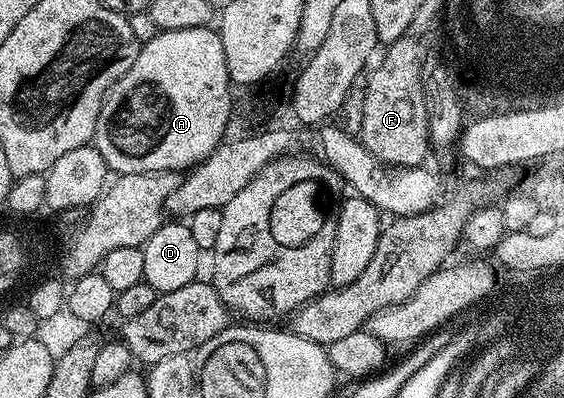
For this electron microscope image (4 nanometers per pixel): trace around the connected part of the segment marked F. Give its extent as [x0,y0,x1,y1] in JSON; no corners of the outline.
[359,35,431,167]

